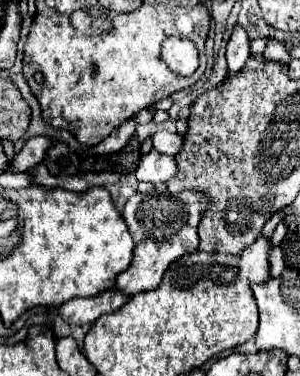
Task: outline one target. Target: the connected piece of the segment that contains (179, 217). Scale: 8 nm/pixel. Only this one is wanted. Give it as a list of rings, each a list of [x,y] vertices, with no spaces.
[[[185,190],[179,194],[169,194],[169,192],[139,194],[137,192],[135,196],[131,196],[127,200],[123,218],[133,236],[135,250],[133,250],[131,266],[123,274],[117,276],[115,288],[123,290],[125,294],[153,290],[159,286],[159,282],[171,262],[175,262],[183,254],[197,250],[197,246],[199,246],[197,226],[199,226],[201,212],[205,210],[205,202],[207,202],[203,198],[205,198],[203,194]]]

